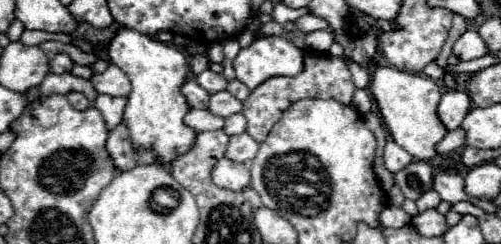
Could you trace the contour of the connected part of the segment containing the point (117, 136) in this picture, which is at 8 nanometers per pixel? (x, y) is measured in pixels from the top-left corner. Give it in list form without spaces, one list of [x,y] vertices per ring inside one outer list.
[[[123,123],[109,133],[107,151],[111,153],[111,157],[115,161],[115,167],[121,169],[121,171],[129,171],[137,165],[147,165],[147,163],[155,161],[153,153],[135,153],[133,155],[129,133],[127,133],[127,127]]]

